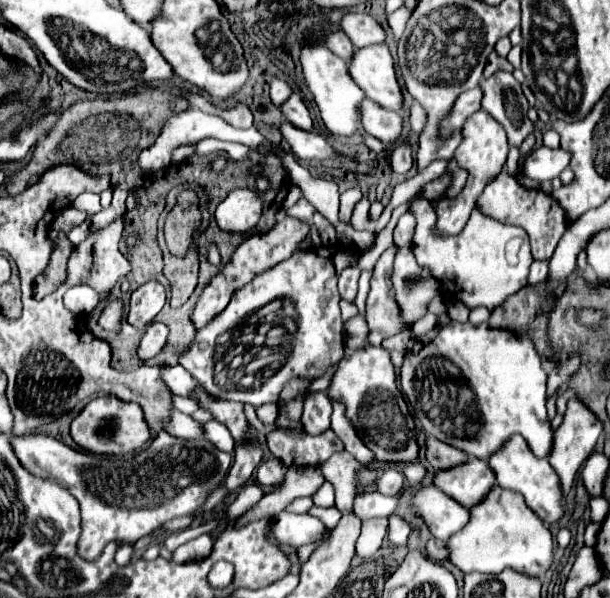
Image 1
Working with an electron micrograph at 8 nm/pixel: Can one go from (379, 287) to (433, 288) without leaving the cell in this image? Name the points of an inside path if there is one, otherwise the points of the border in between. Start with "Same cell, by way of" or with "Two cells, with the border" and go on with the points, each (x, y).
Two cells, with the border (397, 249), (391, 281), (404, 328)

